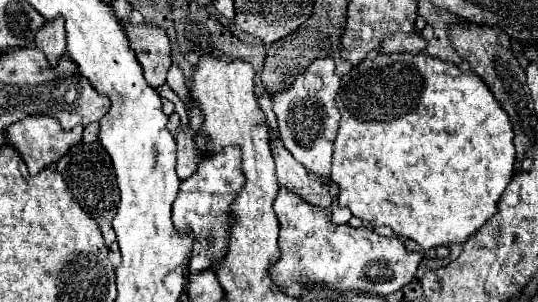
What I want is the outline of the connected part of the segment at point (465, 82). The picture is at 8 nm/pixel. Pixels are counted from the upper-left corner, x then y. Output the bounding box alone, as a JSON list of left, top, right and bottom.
[332,53,514,249]

